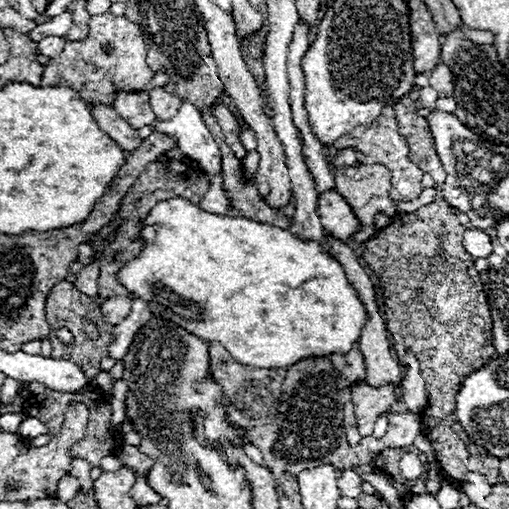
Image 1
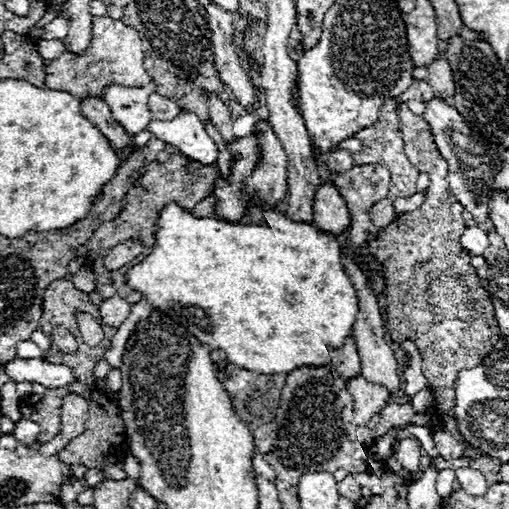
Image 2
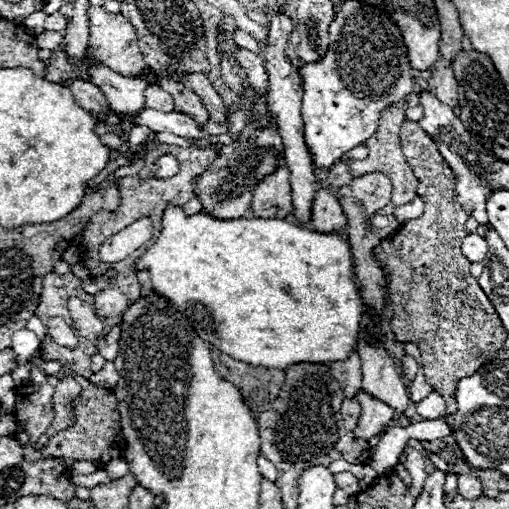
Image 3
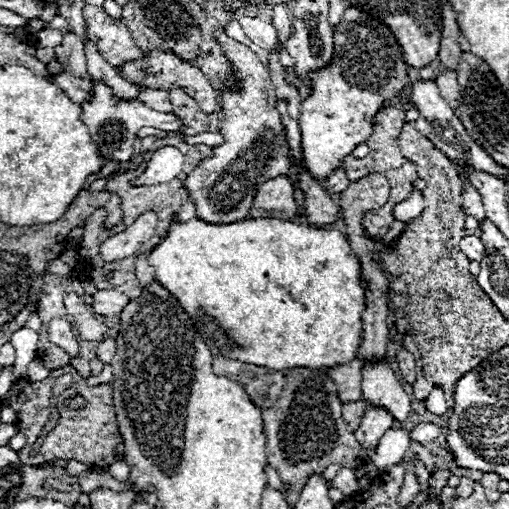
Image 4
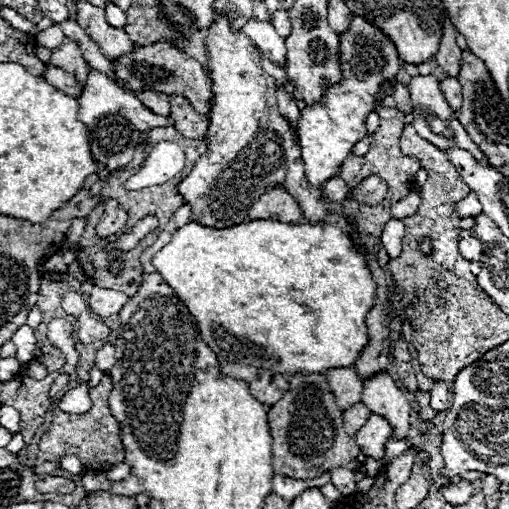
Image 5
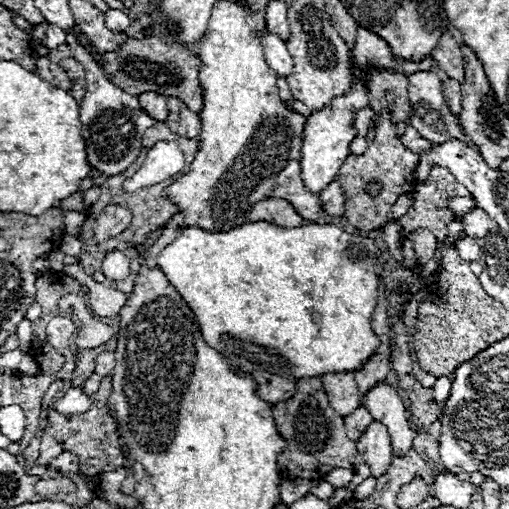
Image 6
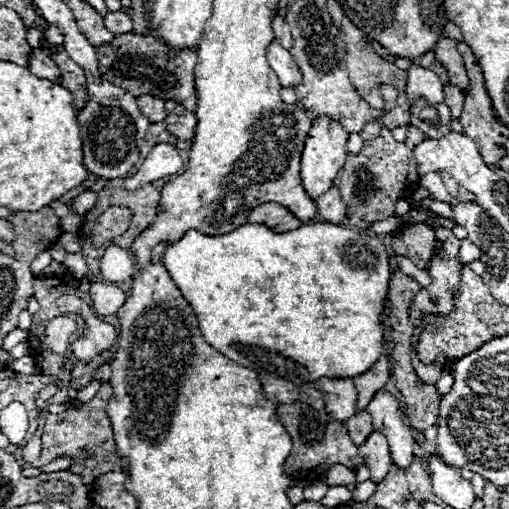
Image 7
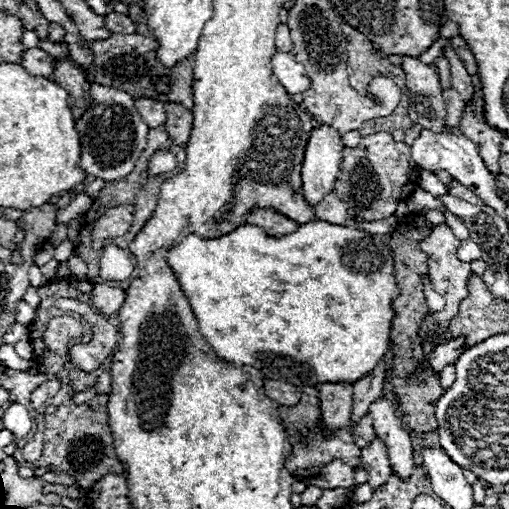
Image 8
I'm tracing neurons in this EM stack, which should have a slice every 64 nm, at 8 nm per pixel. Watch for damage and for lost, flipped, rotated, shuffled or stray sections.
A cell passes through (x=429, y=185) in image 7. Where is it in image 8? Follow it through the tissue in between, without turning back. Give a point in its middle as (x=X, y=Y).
(x=427, y=181)

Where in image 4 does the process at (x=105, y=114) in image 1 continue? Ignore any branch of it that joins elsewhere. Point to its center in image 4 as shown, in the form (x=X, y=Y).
(x=80, y=90)

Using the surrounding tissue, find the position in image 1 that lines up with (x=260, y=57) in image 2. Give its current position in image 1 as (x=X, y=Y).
(x=260, y=60)

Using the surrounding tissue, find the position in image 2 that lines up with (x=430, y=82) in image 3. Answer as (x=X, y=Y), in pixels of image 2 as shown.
(x=427, y=74)

